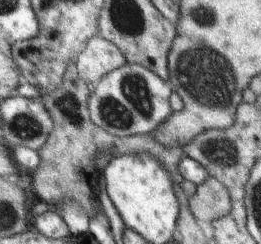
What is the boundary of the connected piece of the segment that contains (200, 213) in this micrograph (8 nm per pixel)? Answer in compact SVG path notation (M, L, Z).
M216 178L198 184L187 202L192 216L199 222L220 219L230 211L228 190Z

